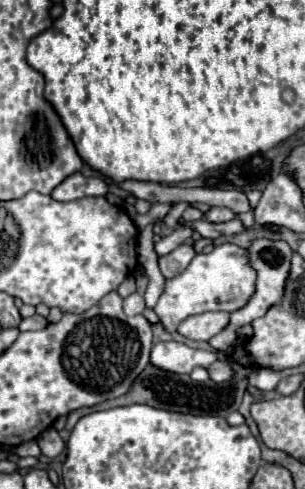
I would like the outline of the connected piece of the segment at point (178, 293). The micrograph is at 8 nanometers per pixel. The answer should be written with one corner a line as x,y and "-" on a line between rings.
219,244
211,254
197,254
185,272
165,280
165,288
153,310
159,316
163,328
175,332
177,326
193,314
207,310
233,312
241,308
249,292
253,292
253,268
245,264
245,250
235,244

